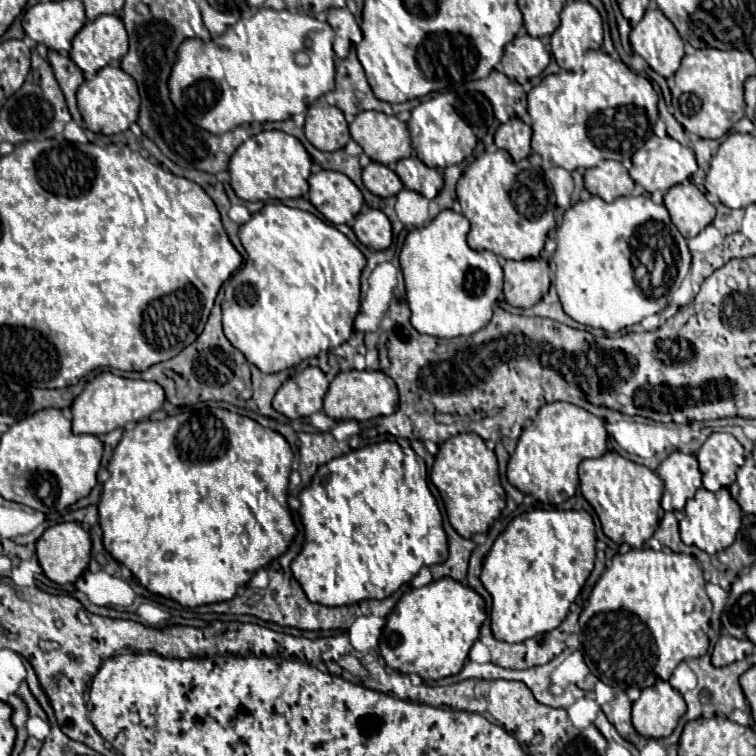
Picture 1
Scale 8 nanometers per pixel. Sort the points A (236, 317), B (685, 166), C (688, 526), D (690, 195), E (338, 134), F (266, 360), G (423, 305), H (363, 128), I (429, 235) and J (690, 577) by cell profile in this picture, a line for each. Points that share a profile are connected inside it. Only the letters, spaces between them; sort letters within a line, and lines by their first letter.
A F
B
C
D
E
G I
H
J

